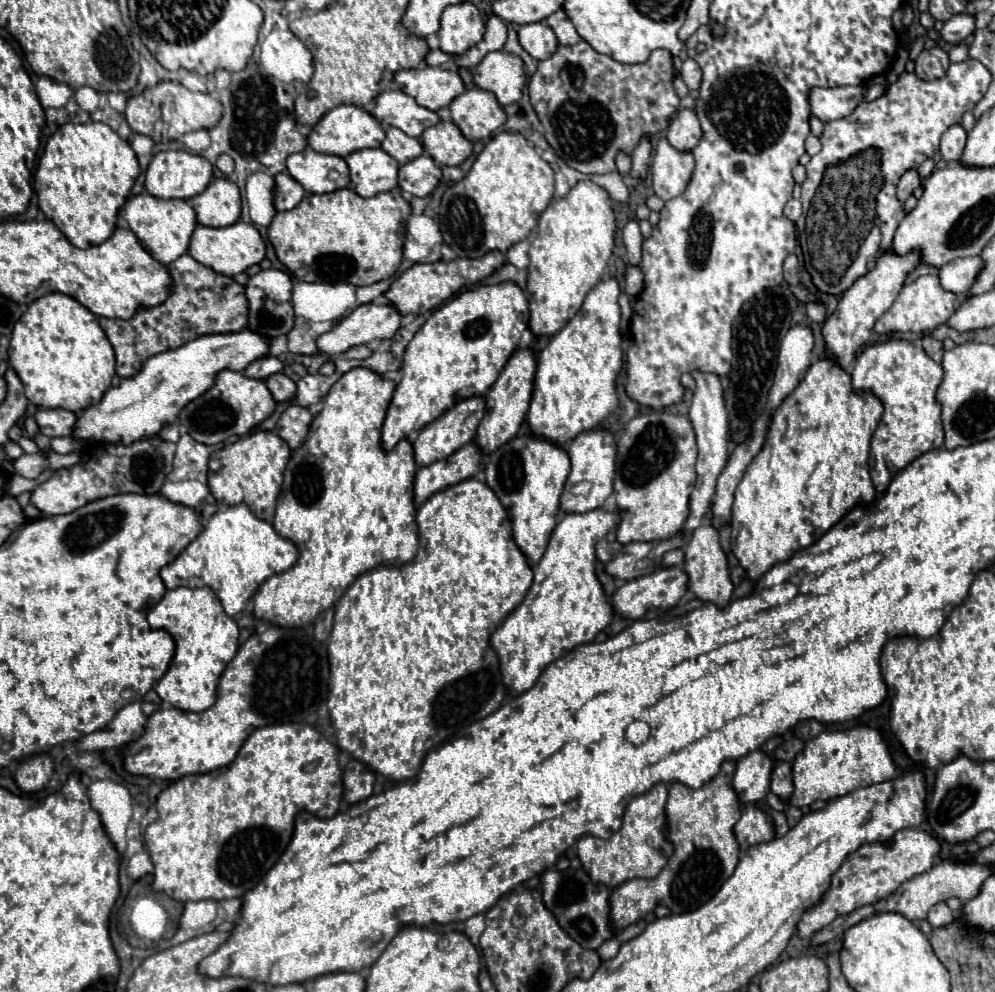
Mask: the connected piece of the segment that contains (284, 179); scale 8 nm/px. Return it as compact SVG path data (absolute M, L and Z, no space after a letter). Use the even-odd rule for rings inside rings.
M287 173L275 175L275 209L277 211L293 209L303 195L305 191L293 177L289 177Z

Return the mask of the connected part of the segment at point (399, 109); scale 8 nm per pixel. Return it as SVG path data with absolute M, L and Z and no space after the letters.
M385 91L375 99L375 107L369 111L385 127L397 127L409 137L419 137L423 129L439 123L439 115L415 103L413 97L403 91Z

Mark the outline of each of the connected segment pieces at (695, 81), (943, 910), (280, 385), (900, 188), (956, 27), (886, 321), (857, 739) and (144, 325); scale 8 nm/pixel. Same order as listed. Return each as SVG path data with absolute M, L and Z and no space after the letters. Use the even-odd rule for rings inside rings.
M691 57L685 59L679 73L681 73L681 77L683 77L683 81L685 81L685 85L687 85L689 89L699 89L703 71L701 71L701 67L695 63L695 59L691 59Z
M937 903L935 907L931 907L931 911L927 915L927 921L933 927L943 927L943 925L951 923L951 919L953 919L953 911L945 903Z
M283 373L271 375L271 377L265 381L265 385L267 385L267 389L271 391L271 395L273 395L277 401L289 401L289 399L293 399L293 395L295 395L295 391L297 391L295 383L293 383L287 375L283 375Z
M915 169L907 171L907 173L901 177L899 185L897 185L897 197L899 197L899 201L905 203L905 199L907 199L919 185L921 185L921 179L919 179L917 171L915 171Z
M969 13L953 15L949 21L945 21L941 29L941 37L949 43L961 43L975 31L975 17Z
M923 275L915 279L913 283L905 285L891 309L877 321L875 331L877 333L891 333L891 331L933 331L939 325L947 323L947 319L953 315L957 305L957 295L951 291L945 291L939 283L937 275Z
M851 727L847 731L823 731L815 739L809 739L803 751L793 761L795 791L789 805L809 805L817 799L833 799L847 795L859 787L889 781L897 777L897 767L891 753L877 729Z
M181 255L167 265L171 275L171 293L169 297L155 307L141 307L131 319L107 319L99 317L101 329L105 331L109 343L115 349L117 357L117 375L131 377L135 375L143 361L151 355L181 347L187 341L193 341L209 333L239 333L247 323L247 299L245 289L237 285L231 277L217 275L213 269L197 263L191 255Z

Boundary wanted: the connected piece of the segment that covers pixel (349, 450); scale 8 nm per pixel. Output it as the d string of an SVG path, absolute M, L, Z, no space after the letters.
M355 367L347 371L323 399L323 409L313 417L303 447L295 449L287 467L285 481L277 499L275 531L299 547L297 563L269 577L255 593L255 617L273 621L279 627L305 627L319 613L333 607L347 587L363 573L377 565L409 563L419 547L419 529L415 523L417 507L413 501L415 455L407 439L385 451L381 445L381 427L389 401L395 391L395 381L383 379L377 371Z

